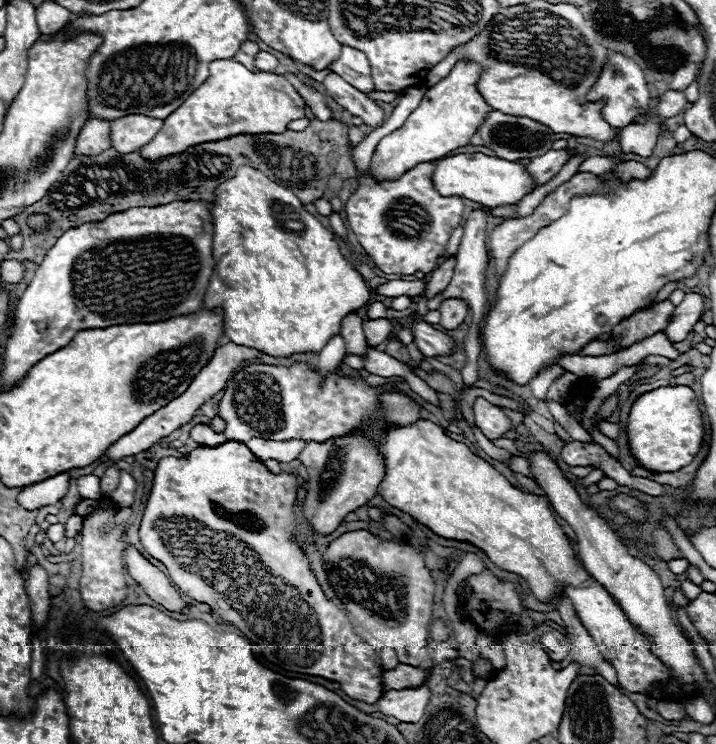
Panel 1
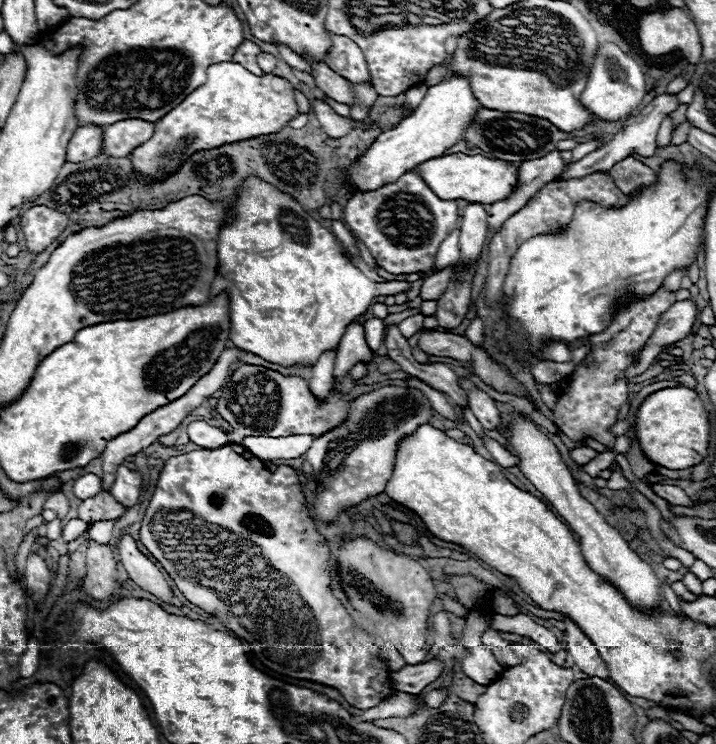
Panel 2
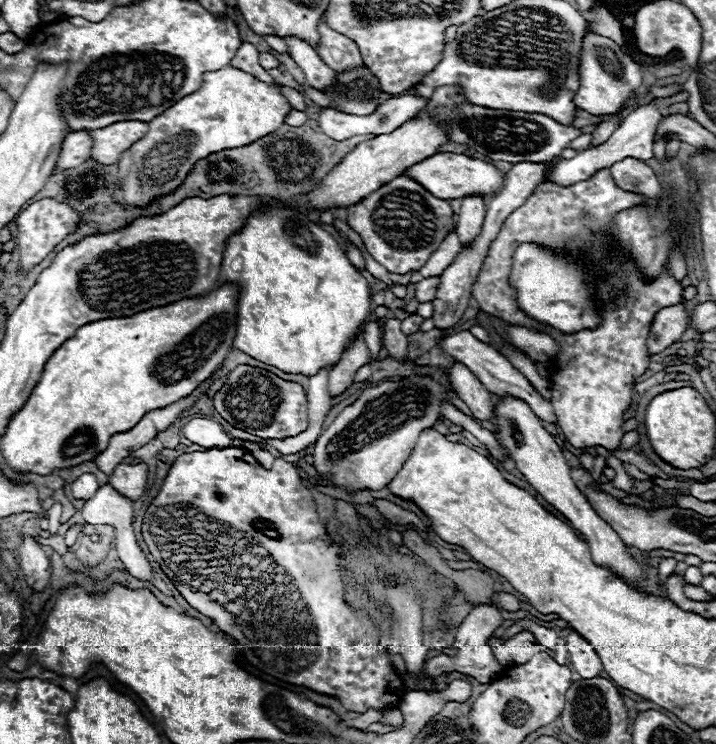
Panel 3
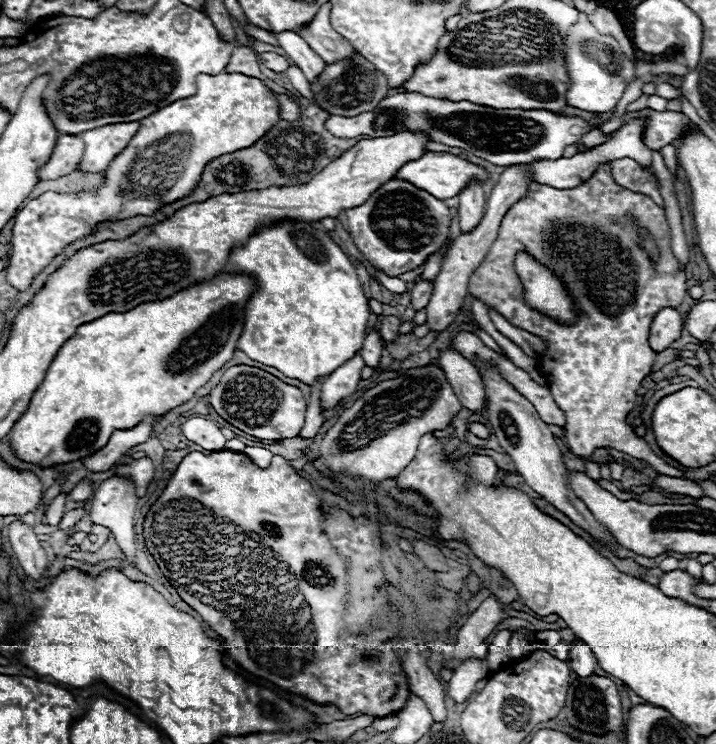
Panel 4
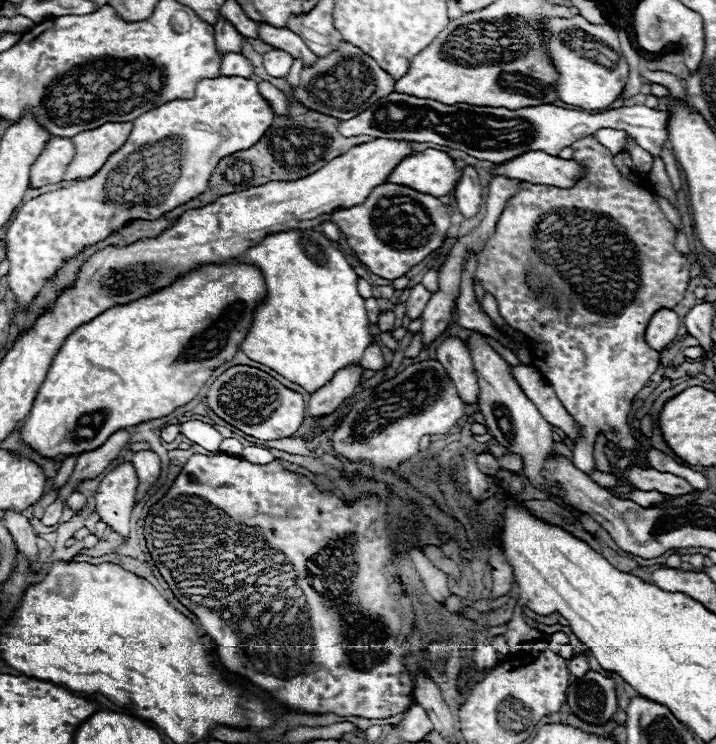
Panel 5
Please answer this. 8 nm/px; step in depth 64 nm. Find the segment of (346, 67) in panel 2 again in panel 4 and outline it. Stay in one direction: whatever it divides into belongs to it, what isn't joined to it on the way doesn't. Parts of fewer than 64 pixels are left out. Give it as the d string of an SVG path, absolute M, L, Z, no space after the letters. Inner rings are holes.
M330 2L324 4L324 8L320 8L320 12L314 16L312 24L306 26L300 32L300 36L328 64L346 62L346 60L354 58L354 54L356 54L356 48L330 26Z

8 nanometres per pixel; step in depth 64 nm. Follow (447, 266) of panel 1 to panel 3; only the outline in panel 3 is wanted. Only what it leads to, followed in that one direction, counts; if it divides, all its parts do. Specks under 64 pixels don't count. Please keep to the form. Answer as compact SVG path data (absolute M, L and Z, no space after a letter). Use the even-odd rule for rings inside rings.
M430 276L430 278L420 280L418 288L416 288L418 302L430 302L430 300L434 300L438 286L440 286L440 276Z

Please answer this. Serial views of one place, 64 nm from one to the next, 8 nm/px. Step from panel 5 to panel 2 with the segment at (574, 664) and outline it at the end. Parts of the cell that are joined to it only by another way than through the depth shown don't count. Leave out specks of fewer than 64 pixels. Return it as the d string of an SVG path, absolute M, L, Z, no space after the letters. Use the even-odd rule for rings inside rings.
M564 616L564 624L566 624L566 652L572 656L572 662L588 676L600 676L604 680L610 680L606 662L600 658L598 650L584 636L578 624L574 624L568 616Z

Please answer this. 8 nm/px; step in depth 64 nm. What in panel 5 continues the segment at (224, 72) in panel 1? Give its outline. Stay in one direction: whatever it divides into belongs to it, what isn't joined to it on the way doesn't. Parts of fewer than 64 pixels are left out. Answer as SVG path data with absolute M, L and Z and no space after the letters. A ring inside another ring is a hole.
M242 76L204 78L196 84L194 98L172 100L136 118L134 128L124 142L124 148L120 148L120 152L114 152L100 172L70 188L46 192L26 202L12 218L4 246L6 258L10 262L8 286L16 294L18 304L26 308L32 296L44 286L44 280L52 276L66 258L76 256L84 246L106 238L110 232L116 232L116 228L122 228L128 220L156 220L164 212L170 212L172 208L196 198L200 192L206 190L212 168L224 156L254 146L272 126L272 122L274 110L258 92L258 82Z

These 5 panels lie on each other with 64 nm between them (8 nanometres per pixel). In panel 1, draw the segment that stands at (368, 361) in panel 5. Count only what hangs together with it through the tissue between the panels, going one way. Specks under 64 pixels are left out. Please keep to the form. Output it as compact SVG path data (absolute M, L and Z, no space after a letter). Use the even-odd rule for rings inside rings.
M376 318L376 320L364 320L362 324L364 328L364 336L366 336L366 342L370 346L378 346L382 344L388 336L394 334L394 324L386 318Z

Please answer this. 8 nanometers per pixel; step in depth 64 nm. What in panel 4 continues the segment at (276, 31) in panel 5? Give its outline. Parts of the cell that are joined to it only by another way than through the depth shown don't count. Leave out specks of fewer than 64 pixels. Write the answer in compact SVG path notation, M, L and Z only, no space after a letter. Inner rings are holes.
M280 32L276 34L280 46L286 50L286 54L296 62L296 66L304 72L306 80L316 82L318 76L324 72L326 64L324 60L306 44L306 40L302 36L298 36L296 32Z

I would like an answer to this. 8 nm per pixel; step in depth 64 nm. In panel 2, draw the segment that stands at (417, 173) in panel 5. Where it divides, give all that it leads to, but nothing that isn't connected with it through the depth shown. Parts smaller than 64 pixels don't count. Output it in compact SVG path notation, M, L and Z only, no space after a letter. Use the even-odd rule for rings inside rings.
M446 154L432 158L418 166L424 182L434 190L442 200L468 200L478 204L494 204L510 198L518 186L518 168L506 160L486 158L486 156L468 156L468 154Z

